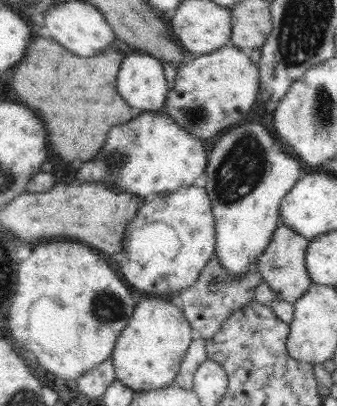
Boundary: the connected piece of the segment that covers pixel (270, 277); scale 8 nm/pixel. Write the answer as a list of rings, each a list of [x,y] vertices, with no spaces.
[[[280,223],[273,232],[271,243],[265,248],[256,263],[255,268],[262,275],[262,281],[265,282],[276,295],[277,300],[287,301],[294,304],[312,284],[306,268],[307,247],[310,241],[299,235],[291,227]]]

